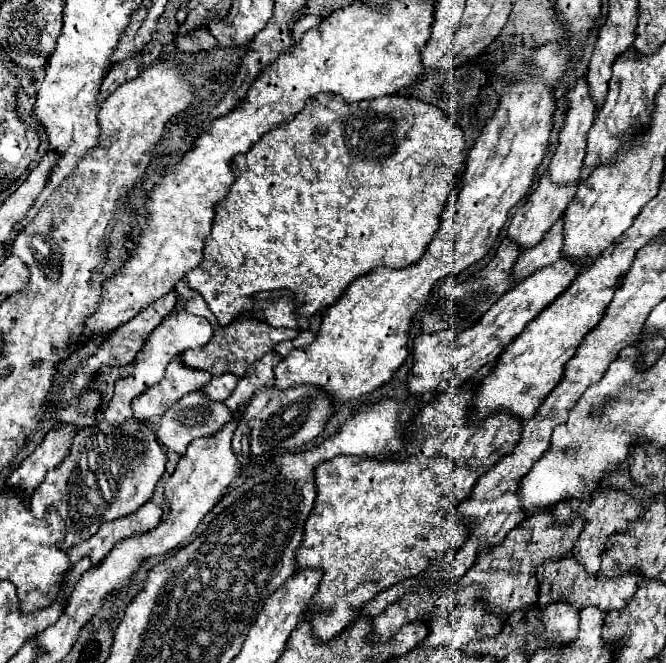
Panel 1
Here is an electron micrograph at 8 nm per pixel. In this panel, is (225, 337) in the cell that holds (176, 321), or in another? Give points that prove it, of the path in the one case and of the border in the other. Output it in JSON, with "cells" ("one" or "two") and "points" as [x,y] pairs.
{"cells":"two","points":[[180,356],[186,353],[187,350],[202,348],[211,340],[214,334],[214,328],[204,316],[193,314],[185,308]]}

